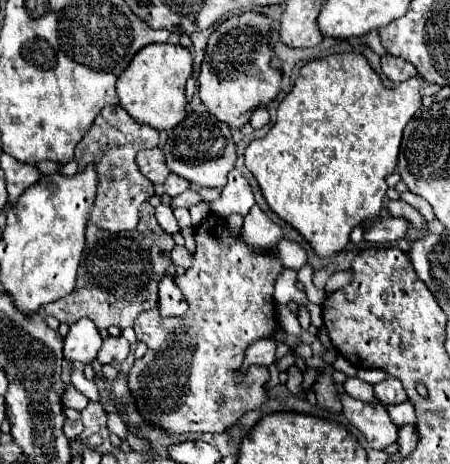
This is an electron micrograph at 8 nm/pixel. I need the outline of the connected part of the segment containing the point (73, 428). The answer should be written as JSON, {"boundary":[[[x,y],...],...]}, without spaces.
{"boundary":[[[66,420],[64,422],[64,436],[68,438],[68,440],[76,440],[78,438],[78,434],[82,432],[82,422],[80,420],[76,420],[76,422],[72,422],[72,420]]]}

